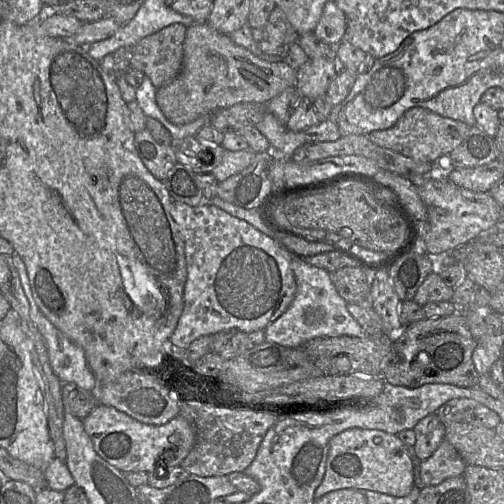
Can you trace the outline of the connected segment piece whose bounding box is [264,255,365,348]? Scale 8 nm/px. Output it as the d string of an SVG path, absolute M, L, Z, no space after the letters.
M290 255L290 264L296 281L296 293L287 310L264 329L265 342L301 348L317 337L365 335L362 326L347 310L347 302L337 292L328 271L312 266L297 255Z

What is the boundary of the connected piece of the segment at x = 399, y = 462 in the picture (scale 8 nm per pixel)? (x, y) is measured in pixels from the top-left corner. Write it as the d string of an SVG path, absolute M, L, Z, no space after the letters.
M349 428L329 441L325 473L314 493L315 500L323 495L343 489L380 492L404 497L414 486L413 460L397 435L376 429Z

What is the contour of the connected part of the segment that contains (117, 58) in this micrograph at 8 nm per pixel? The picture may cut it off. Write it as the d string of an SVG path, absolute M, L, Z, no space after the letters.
M172 24L152 35L144 37L134 45L121 47L104 56L99 61L100 65L103 70L116 77L124 75L127 71L133 69L142 71L150 78L157 89L162 88L175 79L183 68L183 43L186 30L187 27L183 24Z

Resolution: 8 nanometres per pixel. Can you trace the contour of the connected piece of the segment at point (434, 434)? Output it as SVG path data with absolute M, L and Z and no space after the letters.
M429 414L413 428L415 434L414 450L416 458L429 458L444 439L444 425L436 414Z

